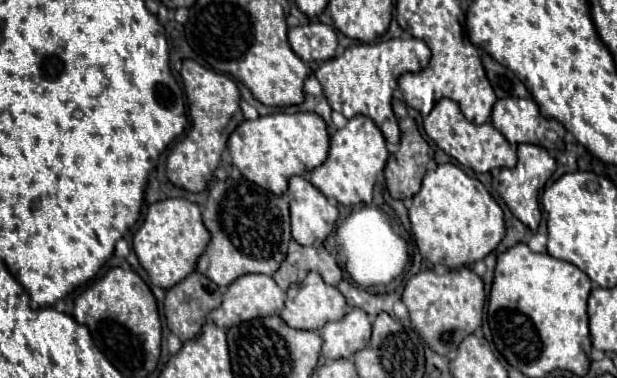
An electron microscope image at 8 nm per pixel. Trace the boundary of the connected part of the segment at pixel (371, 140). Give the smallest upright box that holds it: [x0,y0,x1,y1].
[311,115,389,207]

